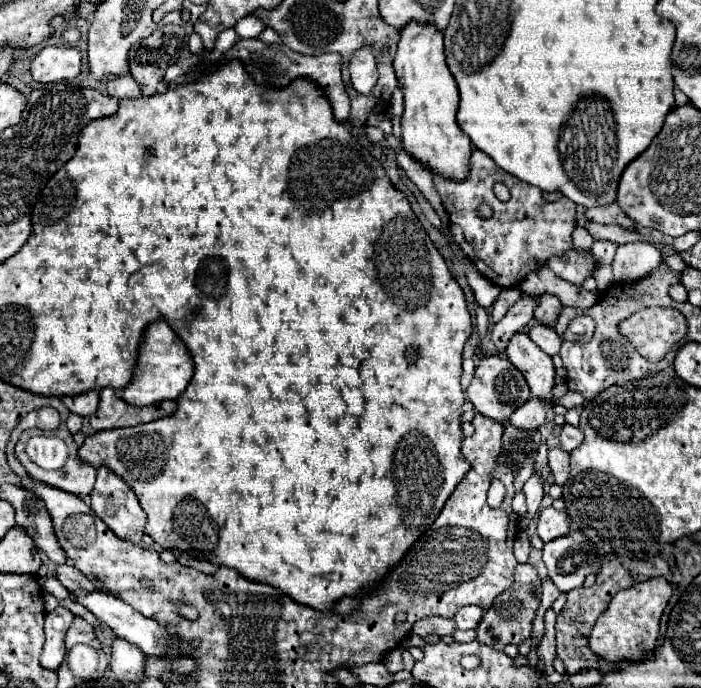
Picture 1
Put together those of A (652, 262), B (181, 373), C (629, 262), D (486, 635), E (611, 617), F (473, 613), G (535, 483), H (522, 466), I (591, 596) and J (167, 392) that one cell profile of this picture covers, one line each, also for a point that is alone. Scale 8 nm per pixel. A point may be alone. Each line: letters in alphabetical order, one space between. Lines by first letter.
A C
B J
D
E
F
G
H
I

